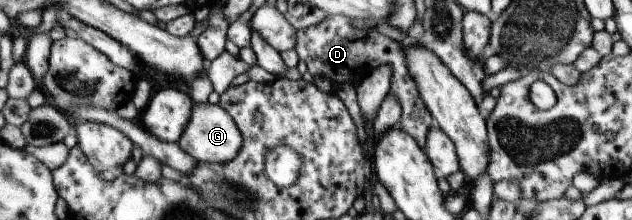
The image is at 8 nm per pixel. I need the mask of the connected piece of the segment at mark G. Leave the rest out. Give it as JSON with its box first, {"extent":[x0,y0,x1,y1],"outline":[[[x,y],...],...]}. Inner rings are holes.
{"extent":[178,102,244,163],"outline":[[[195,102],[192,108],[192,118],[178,143],[198,162],[228,163],[238,157],[244,145],[244,135],[237,126],[236,119],[219,102],[215,104]]]}

